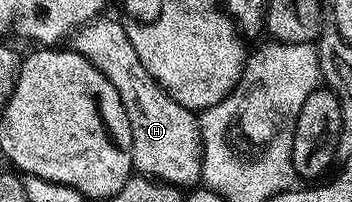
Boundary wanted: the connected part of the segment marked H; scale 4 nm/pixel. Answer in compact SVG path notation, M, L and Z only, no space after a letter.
M93 19L80 26L71 34L70 45L114 83L132 128L133 170L166 185L195 186L201 180L204 153L197 114L168 96L142 67L142 59L138 59L138 51L134 51L134 43L130 43L123 24L119 20L104 20Z

